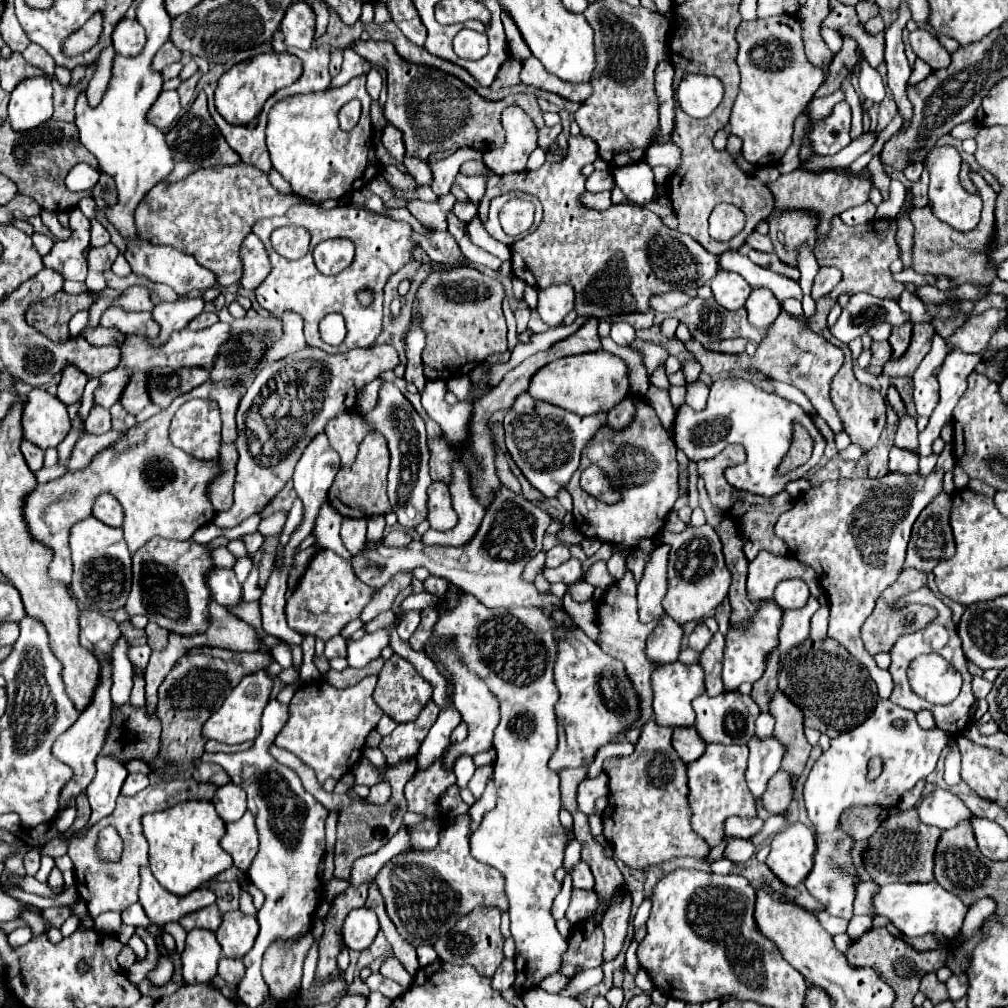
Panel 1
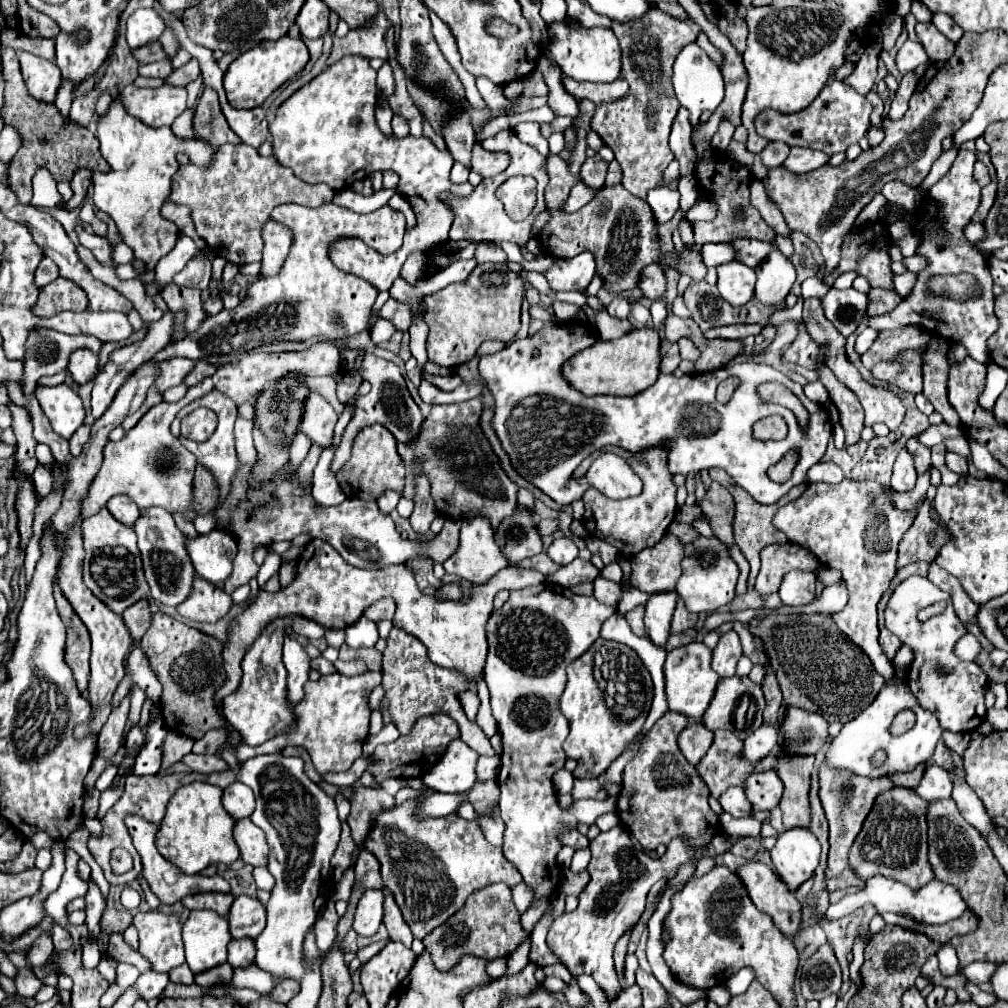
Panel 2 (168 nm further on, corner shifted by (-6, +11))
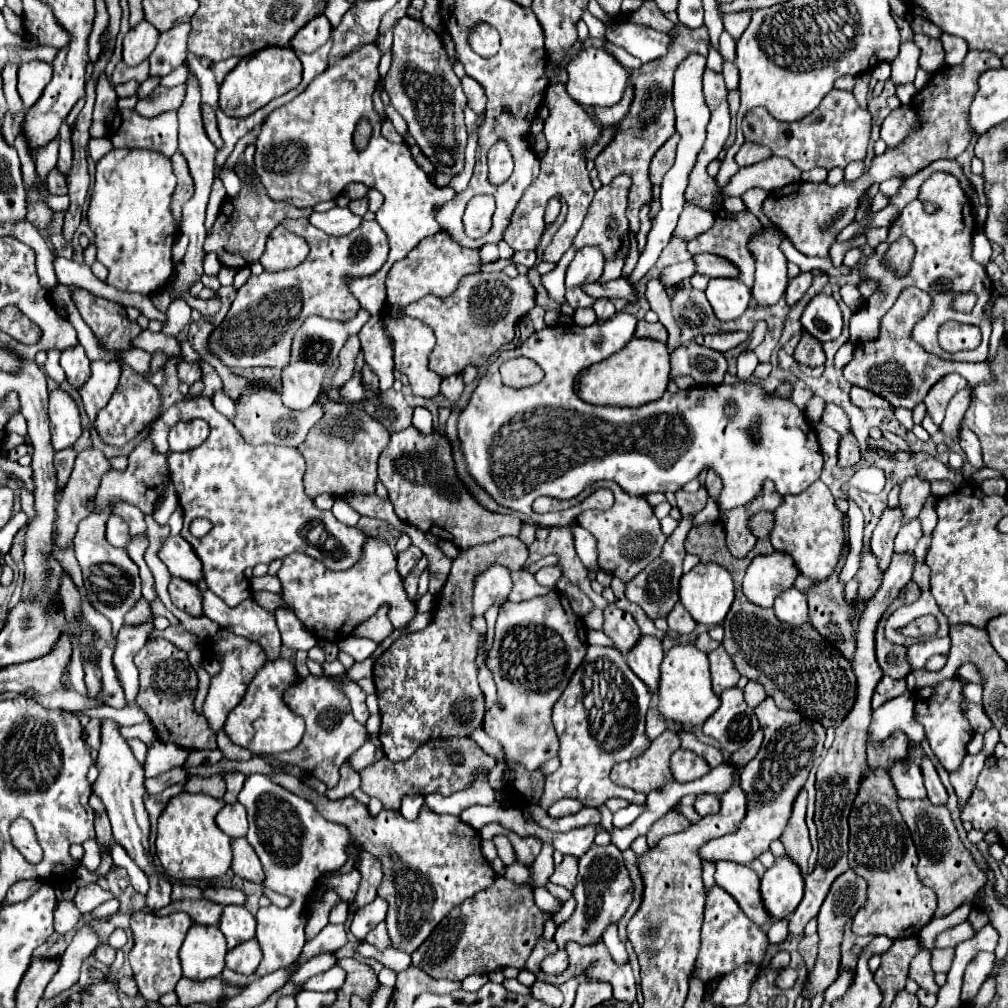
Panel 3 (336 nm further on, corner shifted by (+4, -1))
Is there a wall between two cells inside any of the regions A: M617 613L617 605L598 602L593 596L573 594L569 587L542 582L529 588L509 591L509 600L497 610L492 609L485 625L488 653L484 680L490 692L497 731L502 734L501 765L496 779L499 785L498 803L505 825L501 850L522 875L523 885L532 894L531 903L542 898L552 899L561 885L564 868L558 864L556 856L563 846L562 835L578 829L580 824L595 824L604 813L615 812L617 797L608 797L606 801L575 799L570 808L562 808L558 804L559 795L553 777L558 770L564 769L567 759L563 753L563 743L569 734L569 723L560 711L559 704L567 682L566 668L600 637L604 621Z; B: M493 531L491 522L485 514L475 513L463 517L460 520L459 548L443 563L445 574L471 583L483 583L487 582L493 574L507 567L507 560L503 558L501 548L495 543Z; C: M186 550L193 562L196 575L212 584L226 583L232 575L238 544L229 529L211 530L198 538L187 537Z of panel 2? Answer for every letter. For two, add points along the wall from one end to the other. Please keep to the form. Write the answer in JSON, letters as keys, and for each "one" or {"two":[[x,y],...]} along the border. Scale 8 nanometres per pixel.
{"A":"one","B":"one","C":"one"}

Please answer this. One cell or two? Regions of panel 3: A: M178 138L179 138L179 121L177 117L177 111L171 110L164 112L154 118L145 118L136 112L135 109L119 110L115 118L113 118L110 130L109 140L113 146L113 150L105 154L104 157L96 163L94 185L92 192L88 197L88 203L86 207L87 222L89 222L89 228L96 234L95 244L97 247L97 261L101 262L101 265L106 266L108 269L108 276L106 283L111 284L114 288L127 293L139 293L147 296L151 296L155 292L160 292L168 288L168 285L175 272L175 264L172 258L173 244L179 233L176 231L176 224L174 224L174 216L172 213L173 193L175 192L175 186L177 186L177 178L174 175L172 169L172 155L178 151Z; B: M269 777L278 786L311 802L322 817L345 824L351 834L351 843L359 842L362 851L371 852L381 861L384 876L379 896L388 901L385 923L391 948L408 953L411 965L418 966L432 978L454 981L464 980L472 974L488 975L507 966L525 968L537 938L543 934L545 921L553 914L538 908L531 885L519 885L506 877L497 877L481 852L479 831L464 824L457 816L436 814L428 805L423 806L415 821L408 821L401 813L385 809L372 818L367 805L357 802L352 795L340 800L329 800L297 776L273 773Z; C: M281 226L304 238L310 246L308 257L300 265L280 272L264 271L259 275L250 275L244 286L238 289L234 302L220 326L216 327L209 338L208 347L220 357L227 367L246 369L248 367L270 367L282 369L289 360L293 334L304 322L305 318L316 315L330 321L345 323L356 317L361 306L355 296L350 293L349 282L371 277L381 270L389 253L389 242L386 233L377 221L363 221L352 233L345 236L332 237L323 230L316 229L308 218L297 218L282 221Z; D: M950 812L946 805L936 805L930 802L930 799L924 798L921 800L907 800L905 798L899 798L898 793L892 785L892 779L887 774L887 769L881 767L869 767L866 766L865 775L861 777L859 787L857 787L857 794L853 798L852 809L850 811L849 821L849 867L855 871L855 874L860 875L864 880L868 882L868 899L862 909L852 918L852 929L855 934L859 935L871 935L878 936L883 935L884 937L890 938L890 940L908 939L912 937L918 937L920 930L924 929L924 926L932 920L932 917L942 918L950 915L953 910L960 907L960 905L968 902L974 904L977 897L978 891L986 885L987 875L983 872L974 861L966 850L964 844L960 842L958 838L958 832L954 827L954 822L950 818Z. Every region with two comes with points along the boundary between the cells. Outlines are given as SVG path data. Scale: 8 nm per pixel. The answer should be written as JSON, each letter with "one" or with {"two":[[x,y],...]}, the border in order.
{"A":{"two":[[113,149],[146,148],[159,152],[169,160]]},"B":{"two":[[496,876],[487,887],[480,889],[458,903],[410,955]]},"C":"one","D":{"two":[[899,798],[896,804],[899,814],[916,848],[917,876],[936,896],[934,916]]}}

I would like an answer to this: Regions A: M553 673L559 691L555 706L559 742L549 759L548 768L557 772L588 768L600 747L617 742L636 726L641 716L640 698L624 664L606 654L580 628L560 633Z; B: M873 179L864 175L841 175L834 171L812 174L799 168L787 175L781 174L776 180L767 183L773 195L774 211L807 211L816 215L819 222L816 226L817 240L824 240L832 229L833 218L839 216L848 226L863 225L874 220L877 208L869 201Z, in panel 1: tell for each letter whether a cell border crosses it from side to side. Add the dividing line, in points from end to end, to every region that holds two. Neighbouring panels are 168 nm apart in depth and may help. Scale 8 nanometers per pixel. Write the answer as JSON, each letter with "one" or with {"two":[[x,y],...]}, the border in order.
{"A":"one","B":{"two":[[868,201],[866,200],[861,204],[846,208],[839,216]]}}

